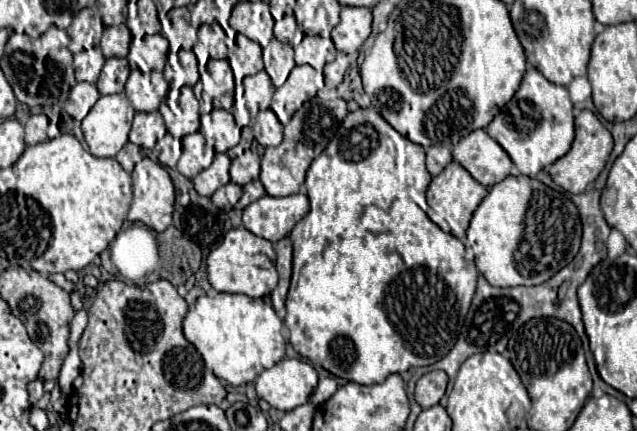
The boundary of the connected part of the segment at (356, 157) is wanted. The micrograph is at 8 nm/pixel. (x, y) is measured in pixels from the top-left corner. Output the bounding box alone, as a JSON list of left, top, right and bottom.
[285,107,477,385]

